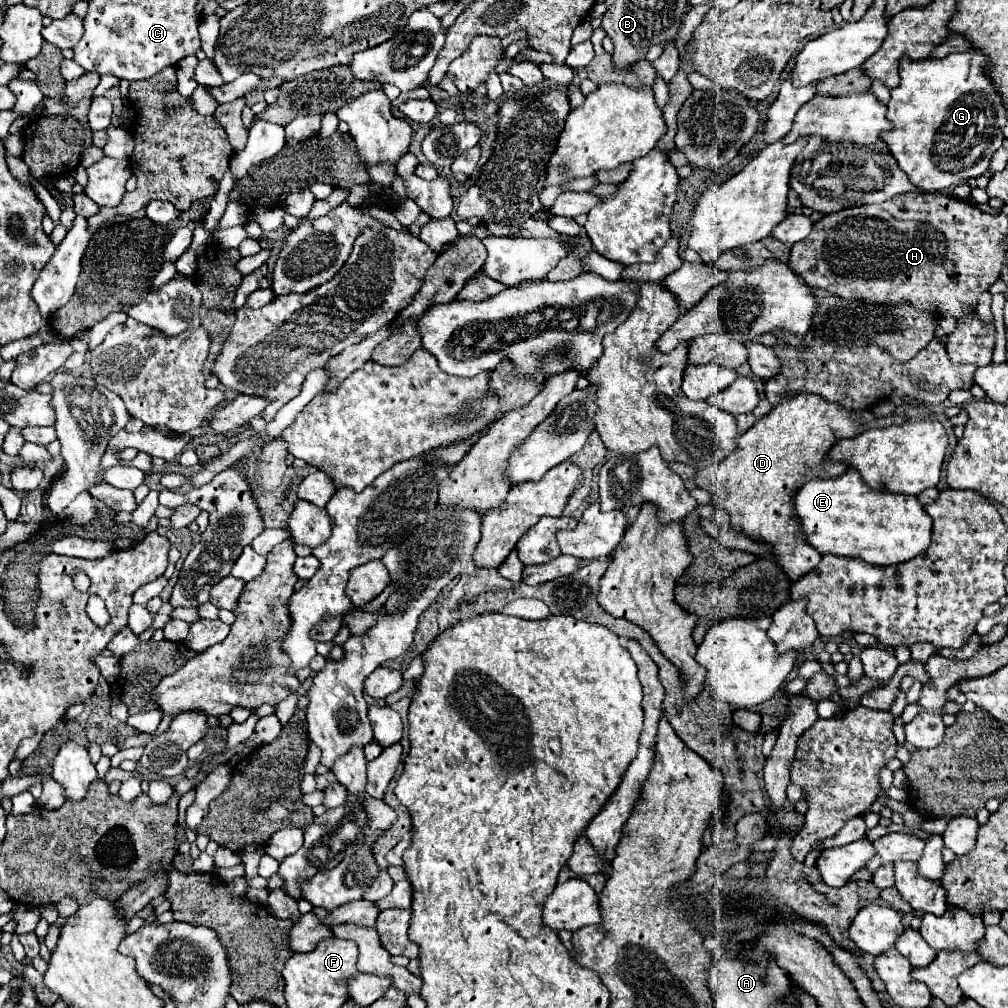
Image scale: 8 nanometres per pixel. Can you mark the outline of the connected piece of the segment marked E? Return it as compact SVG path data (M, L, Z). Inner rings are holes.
M850 467L836 479L810 479L796 493L796 513L802 521L808 543L822 555L832 553L838 557L860 557L872 565L898 565L910 561L930 547L932 519L924 513L924 507L916 497L886 493L886 489L872 489L862 481L862 475Z

